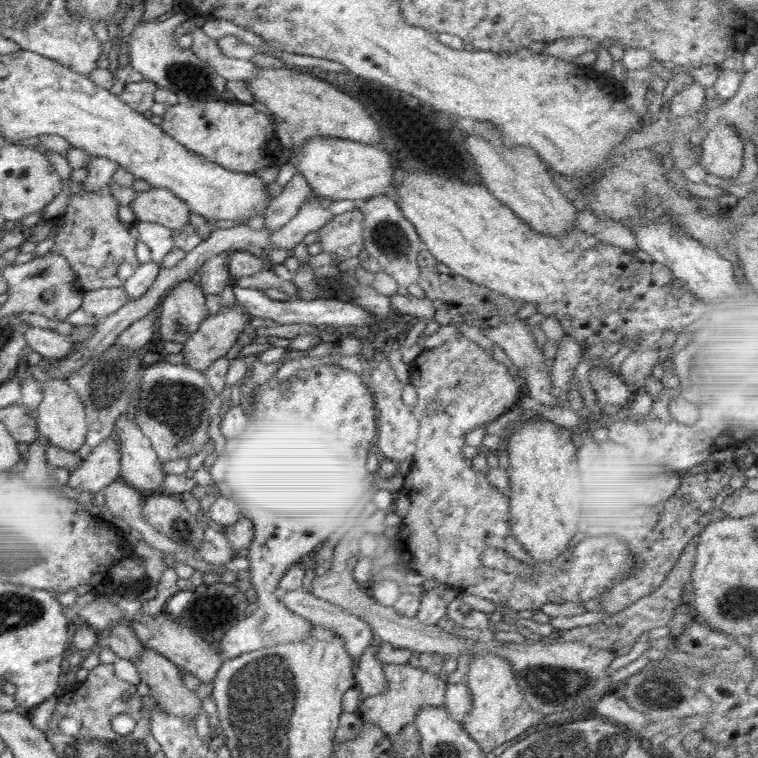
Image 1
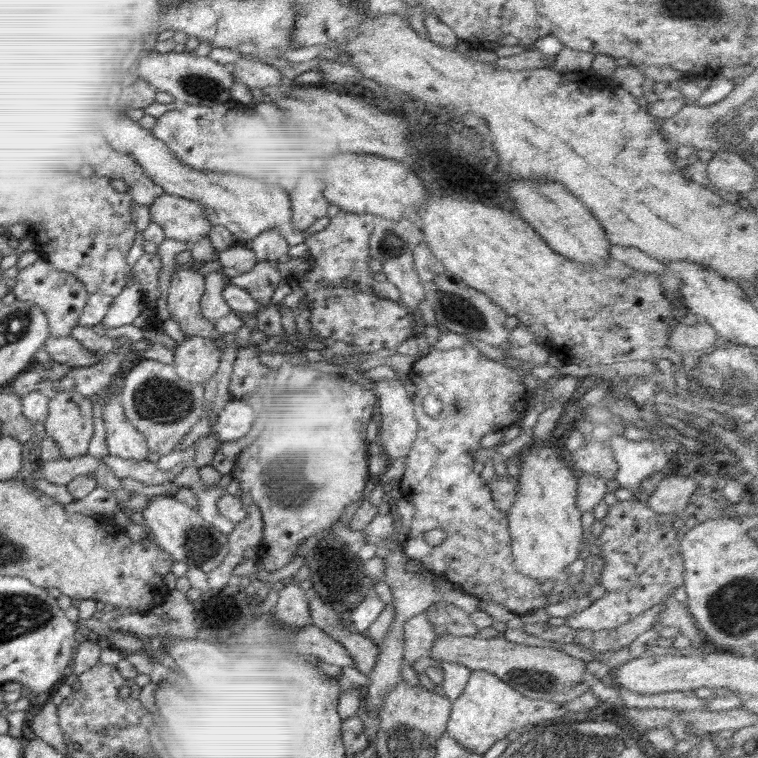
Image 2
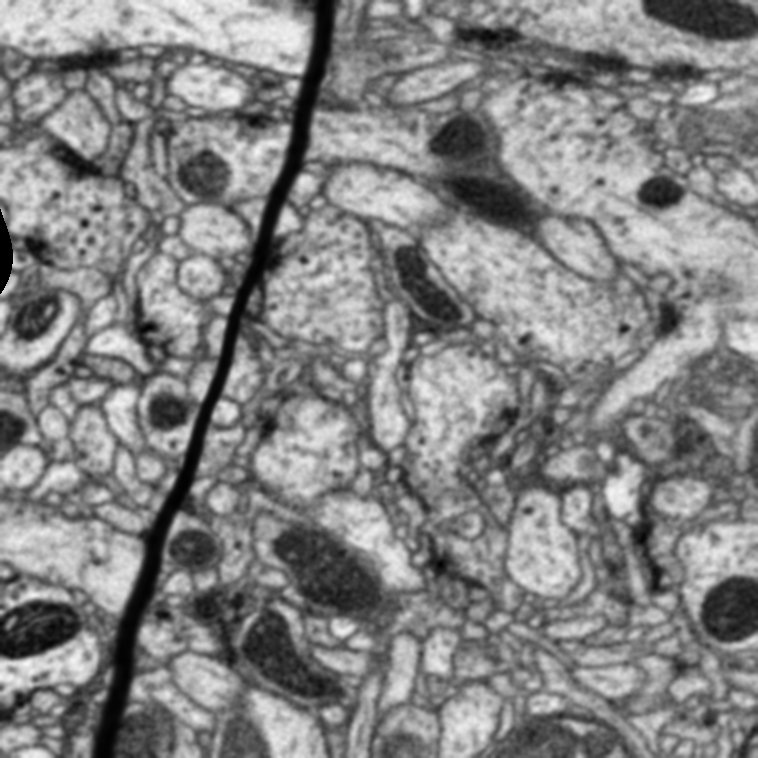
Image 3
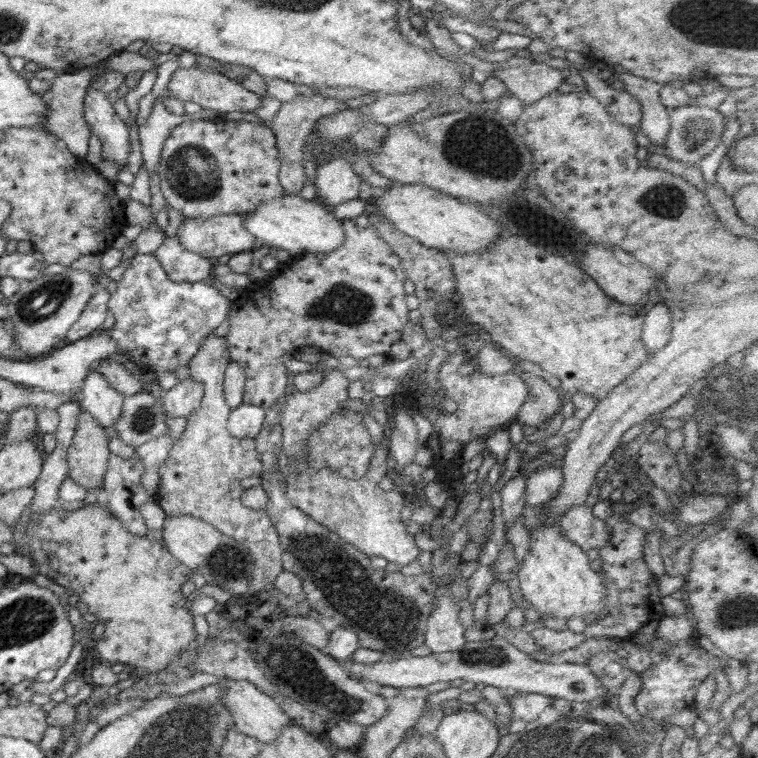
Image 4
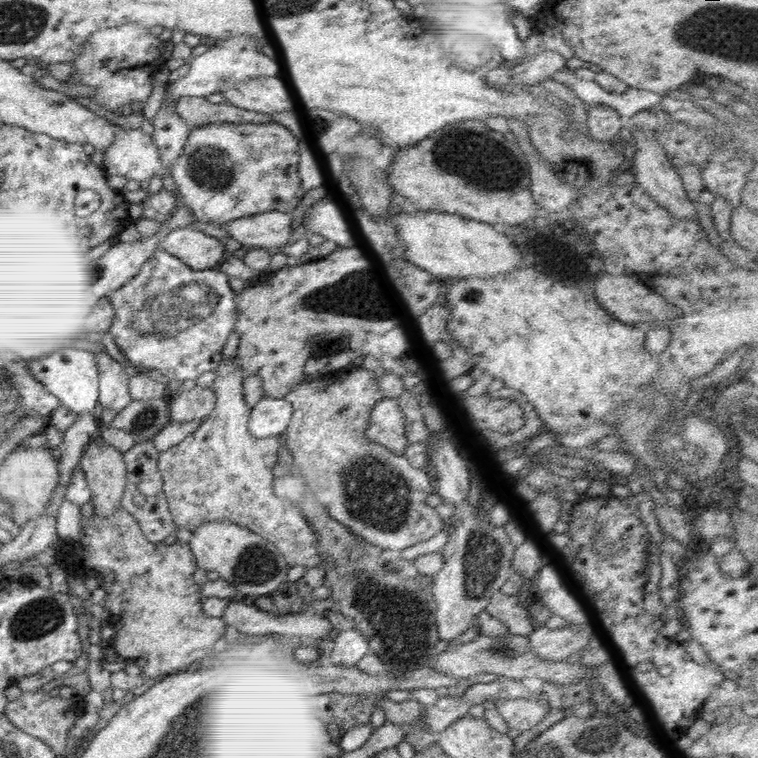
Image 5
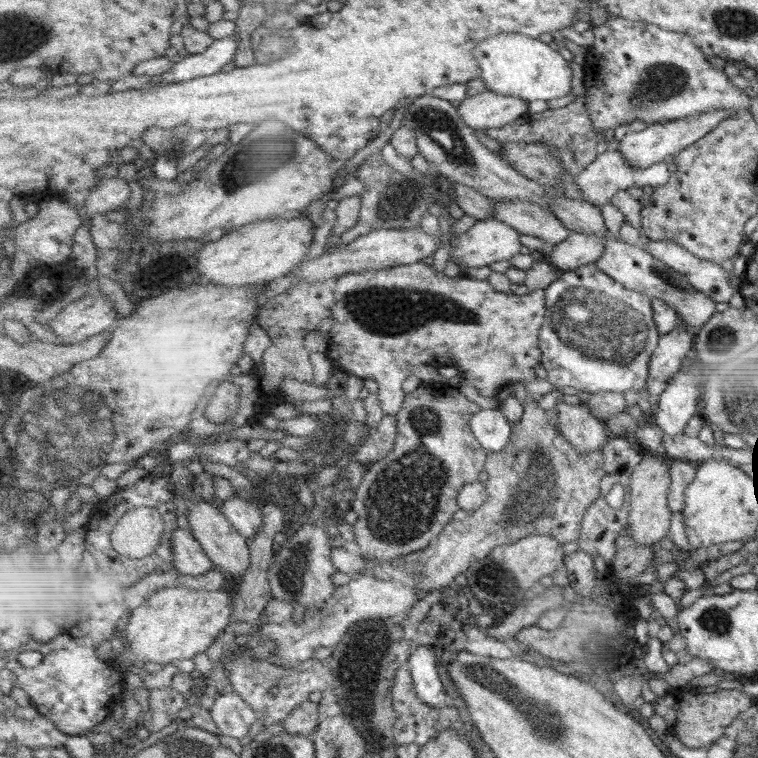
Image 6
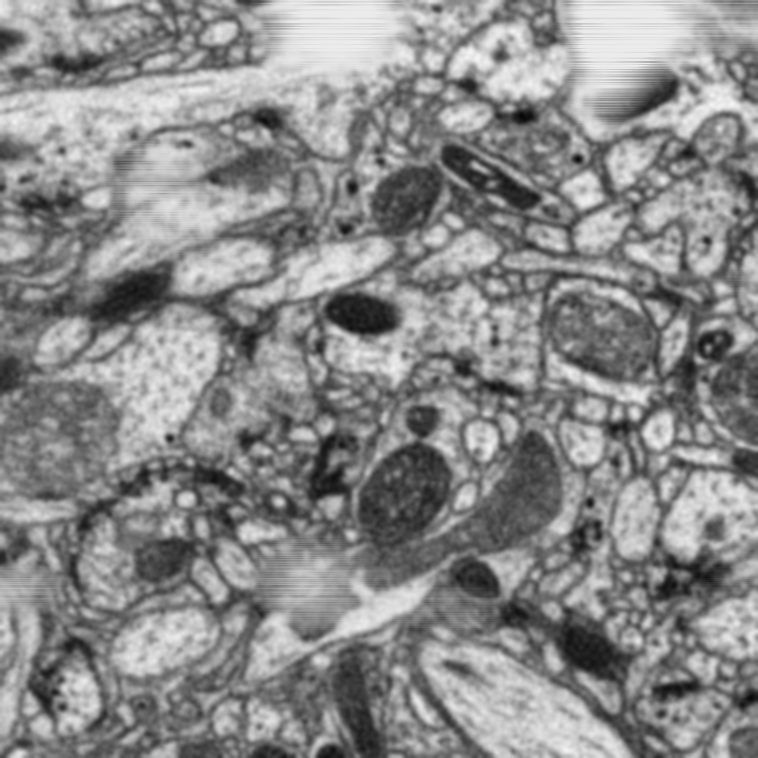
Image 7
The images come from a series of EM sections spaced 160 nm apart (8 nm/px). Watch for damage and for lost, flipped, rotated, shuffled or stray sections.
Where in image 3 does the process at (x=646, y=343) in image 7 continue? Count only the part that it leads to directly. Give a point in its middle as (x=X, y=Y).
(x=169, y=318)

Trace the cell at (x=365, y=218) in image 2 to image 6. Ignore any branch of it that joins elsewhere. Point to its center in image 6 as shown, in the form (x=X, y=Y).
(x=386, y=322)

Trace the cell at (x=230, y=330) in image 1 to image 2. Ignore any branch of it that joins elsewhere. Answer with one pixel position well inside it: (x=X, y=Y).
(x=196, y=360)

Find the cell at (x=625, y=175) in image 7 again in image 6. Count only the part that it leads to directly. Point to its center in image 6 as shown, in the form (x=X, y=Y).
(x=641, y=149)

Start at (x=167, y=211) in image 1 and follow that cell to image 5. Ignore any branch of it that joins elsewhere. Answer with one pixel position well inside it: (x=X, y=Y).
(x=264, y=230)

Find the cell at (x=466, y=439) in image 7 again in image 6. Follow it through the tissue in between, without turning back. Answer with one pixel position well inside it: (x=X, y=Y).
(x=489, y=427)

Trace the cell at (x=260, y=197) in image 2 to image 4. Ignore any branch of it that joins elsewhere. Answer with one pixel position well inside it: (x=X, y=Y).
(x=290, y=223)

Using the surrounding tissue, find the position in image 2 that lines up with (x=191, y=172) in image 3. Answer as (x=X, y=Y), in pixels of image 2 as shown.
(x=177, y=168)

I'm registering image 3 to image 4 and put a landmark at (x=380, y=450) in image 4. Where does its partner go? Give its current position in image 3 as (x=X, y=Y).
(x=371, y=447)

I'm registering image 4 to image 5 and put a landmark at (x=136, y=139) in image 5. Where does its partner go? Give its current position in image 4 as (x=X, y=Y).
(x=127, y=144)

